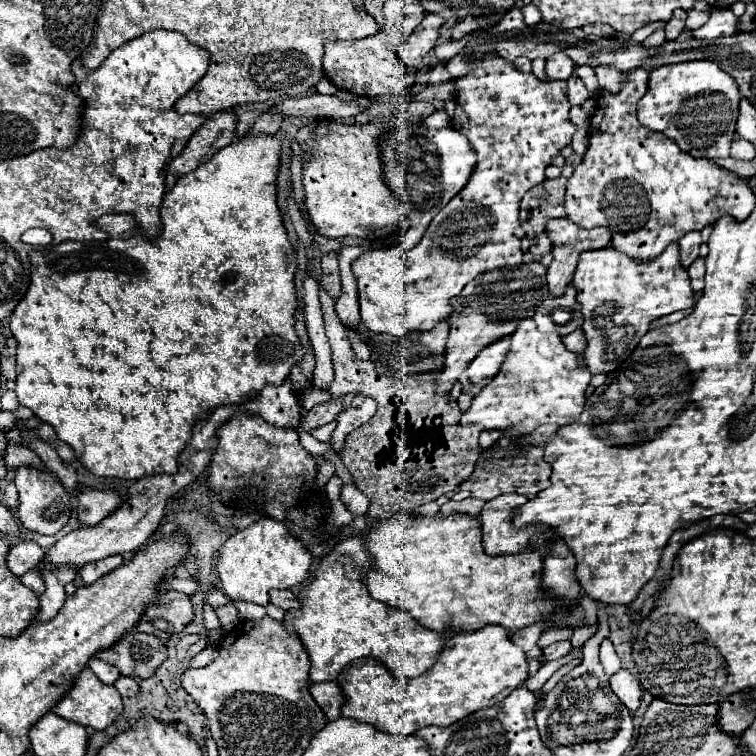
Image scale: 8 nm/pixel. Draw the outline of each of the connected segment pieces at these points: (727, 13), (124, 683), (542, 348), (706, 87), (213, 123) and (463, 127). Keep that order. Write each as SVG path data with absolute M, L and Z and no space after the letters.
M712 10L710 20L694 30L694 36L698 38L716 38L716 36L728 36L728 34L736 34L738 32L738 16L732 14L732 10Z
M120 676L120 680L114 682L114 688L120 692L120 696L134 696L138 692L138 682L134 678Z
M524 320L518 330L514 332L514 336L510 336L510 350L500 366L500 372L490 380L490 384L486 384L474 398L472 398L472 406L462 414L462 424L468 422L476 422L482 428L498 428L498 430L508 430L510 436L522 436L522 434L530 434L534 428L538 428L540 424L558 424L558 426L566 426L574 420L578 420L578 416L582 414L584 402L586 402L586 388L590 384L592 374L588 372L588 368L584 364L580 364L580 354L570 352L562 338L558 334L544 334L540 330L536 330L532 320Z
M710 60L658 66L650 72L648 92L638 102L638 120L650 130L674 138L692 156L726 158L736 136L740 98L736 80Z
M230 110L212 114L206 126L200 126L186 148L168 163L165 184L172 188L176 180L184 174L196 170L200 164L208 162L220 148L234 142L234 128L236 128L236 114Z
M496 52L470 56L468 66L468 74L454 80L458 92L454 100L456 110L450 126L468 138L472 150L476 152L476 166L470 174L468 184L434 216L420 244L414 246L406 254L406 258L400 258L394 248L380 248L368 250L352 262L352 272L358 284L362 324L370 332L404 336L414 330L430 330L436 326L436 322L451 315L453 308L449 300L460 294L460 290L478 274L492 272L504 266L520 266L522 250L520 240L514 236L514 230L520 226L518 204L532 186L544 180L544 168L564 146L570 144L570 138L576 132L576 126L568 118L570 102L566 100L564 80L542 82L532 72L524 74L516 70L514 64L502 60L502 56L498 56Z

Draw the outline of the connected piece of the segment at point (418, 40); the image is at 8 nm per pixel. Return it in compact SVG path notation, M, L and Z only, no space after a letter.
M428 14L424 22L412 32L412 36L400 46L398 54L406 68L418 68L424 60L424 56L436 46L438 40L438 28L444 24L442 18Z

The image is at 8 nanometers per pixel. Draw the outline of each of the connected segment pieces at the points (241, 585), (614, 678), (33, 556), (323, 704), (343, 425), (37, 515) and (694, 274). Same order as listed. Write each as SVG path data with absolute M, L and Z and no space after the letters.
M262 518L252 526L230 536L218 550L216 570L222 582L222 590L230 600L244 600L266 606L270 602L268 592L272 588L292 588L308 578L312 554L302 542L298 542L284 524L274 518Z
M618 670L616 674L610 676L610 688L612 692L622 700L622 704L634 712L638 706L640 706L640 700L642 700L642 690L636 682L636 678L628 672L628 670Z
M22 540L18 544L14 544L8 550L6 556L6 566L14 576L22 576L24 572L32 570L32 566L44 556L44 550L32 542L32 540Z
M320 682L310 684L310 694L318 702L318 706L324 710L328 720L340 718L340 704L342 704L342 692L336 682Z
M354 396L350 402L350 408L346 408L344 412L340 412L340 416L336 418L336 430L332 432L332 444L334 444L334 452L340 456L344 438L348 432L352 432L354 428L362 426L364 422L368 422L376 412L376 402L368 396Z
M20 466L16 470L14 484L20 494L18 504L18 520L26 530L38 532L38 534L56 534L60 532L70 518L70 494L58 484L56 476L50 472L38 472L32 466Z
M696 258L690 264L688 274L690 274L690 280L692 280L692 290L700 292L704 288L704 260L702 258Z

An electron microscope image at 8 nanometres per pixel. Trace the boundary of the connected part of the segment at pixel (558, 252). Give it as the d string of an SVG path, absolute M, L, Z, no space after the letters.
M552 218L546 224L546 236L552 240L552 264L546 272L548 292L560 296L570 284L578 254L584 250L596 250L610 244L610 230L604 226L598 228L578 228L568 218Z

